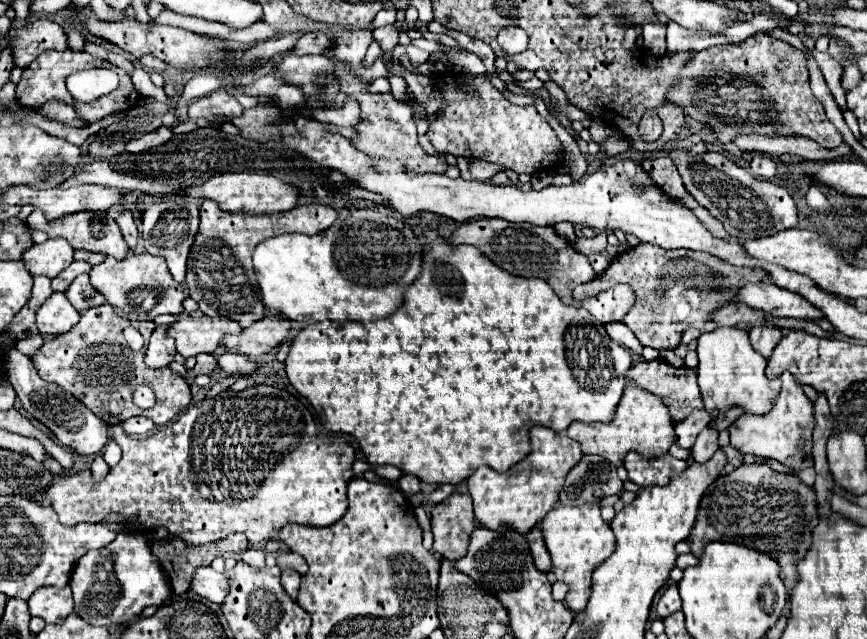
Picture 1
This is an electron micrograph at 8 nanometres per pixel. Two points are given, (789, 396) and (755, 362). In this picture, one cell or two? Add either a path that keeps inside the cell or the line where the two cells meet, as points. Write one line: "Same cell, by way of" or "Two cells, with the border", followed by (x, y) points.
Two cells, with the border (743, 413), (759, 415), (768, 413), (775, 397), (778, 397), (779, 389), (781, 389), (780, 377)

